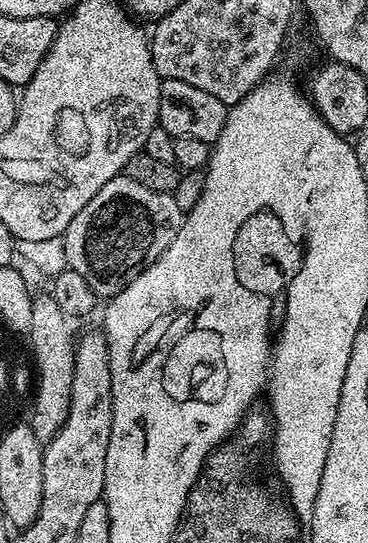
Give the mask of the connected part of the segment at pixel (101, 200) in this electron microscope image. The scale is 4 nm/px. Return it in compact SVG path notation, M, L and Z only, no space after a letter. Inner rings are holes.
M121 175L110 179L74 219L66 227L62 235L65 243L67 268L73 269L86 279L96 293L97 298L111 299L116 294L123 291L133 279L138 276L148 265L152 265L174 243L174 235L178 235L180 225L184 221L185 212L180 210L173 194L162 191L149 191L147 187L142 187L142 183L134 183L127 175Z

